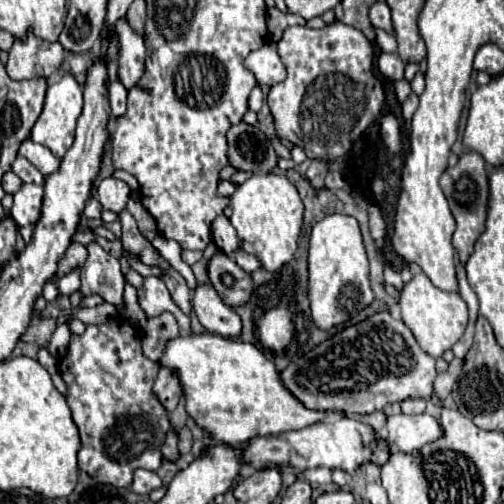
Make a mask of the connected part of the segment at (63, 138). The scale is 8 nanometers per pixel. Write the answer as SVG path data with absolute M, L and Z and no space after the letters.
M62 74L62 78L48 82L42 114L40 114L38 122L32 128L32 140L46 146L46 148L50 148L50 152L54 156L62 158L74 142L76 120L78 120L80 114L82 114L82 86L74 80L72 74Z

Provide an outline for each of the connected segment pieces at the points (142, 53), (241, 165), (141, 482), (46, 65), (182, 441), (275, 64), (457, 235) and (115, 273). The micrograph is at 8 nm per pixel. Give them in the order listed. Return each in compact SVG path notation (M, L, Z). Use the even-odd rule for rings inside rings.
M128 22L118 26L118 38L122 38L122 66L120 66L120 82L126 90L132 90L140 84L144 76L144 62L146 62L146 48L144 38L130 30Z
M240 122L230 126L228 134L228 160L238 172L272 172L278 166L278 156L266 134L258 126Z
M136 470L134 472L134 480L130 484L130 490L136 492L136 494L150 494L152 490L160 488L162 482L160 478L156 476L156 472L150 472L150 470Z
M28 34L24 42L14 42L6 72L12 80L32 80L32 78L48 78L54 70L58 70L64 62L64 48L58 42L44 42L34 34Z
M184 426L178 432L178 450L180 450L180 454L188 454L190 448L192 448L192 434L190 434L188 426Z
M268 42L262 48L250 52L244 60L244 66L256 76L260 86L274 86L286 78L286 68L278 58L274 42Z
M464 152L460 156L460 162L454 168L448 168L442 174L440 180L442 192L450 204L452 216L456 220L456 232L454 232L454 248L458 250L458 258L464 264L468 256L474 252L474 244L480 238L480 234L486 230L486 212L488 212L488 174L486 174L486 162L480 154Z
M90 242L88 260L82 268L82 298L90 294L100 294L106 302L112 302L122 312L122 292L124 274L120 272L120 262L102 250L100 244Z

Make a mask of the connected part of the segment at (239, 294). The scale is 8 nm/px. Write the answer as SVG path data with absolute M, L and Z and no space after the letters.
M216 252L208 260L206 268L210 284L228 306L240 306L242 302L246 302L246 298L250 298L250 276L230 256Z

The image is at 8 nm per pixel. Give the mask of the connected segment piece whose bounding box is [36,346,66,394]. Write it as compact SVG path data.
M40 346L40 348L38 348L38 352L36 352L36 360L50 372L56 390L62 392L62 394L66 394L66 386L64 386L64 382L62 382L62 378L60 378L60 372L58 372L58 362L56 362L56 358L48 352L46 346Z

